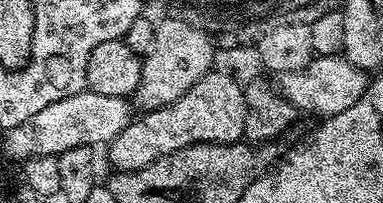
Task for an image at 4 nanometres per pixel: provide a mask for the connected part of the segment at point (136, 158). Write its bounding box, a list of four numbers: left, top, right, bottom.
[107,71,246,173]

